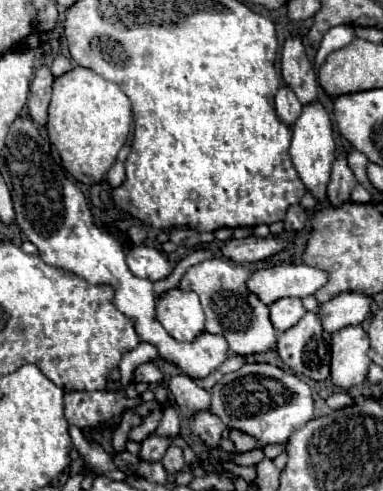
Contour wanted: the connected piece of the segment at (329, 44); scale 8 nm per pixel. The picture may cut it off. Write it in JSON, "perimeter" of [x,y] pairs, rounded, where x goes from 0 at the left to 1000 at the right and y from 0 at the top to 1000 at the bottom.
{"perimeter":[[[883,51],[883,55],[867,55],[856,63],[856,75],[846,75],[841,92],[836,92],[836,104],[825,112],[825,128],[841,132],[851,112],[872,100],[888,100],[888,96],[903,96],[914,84],[924,79],[924,59],[919,55],[903,55],[903,51]]]}

